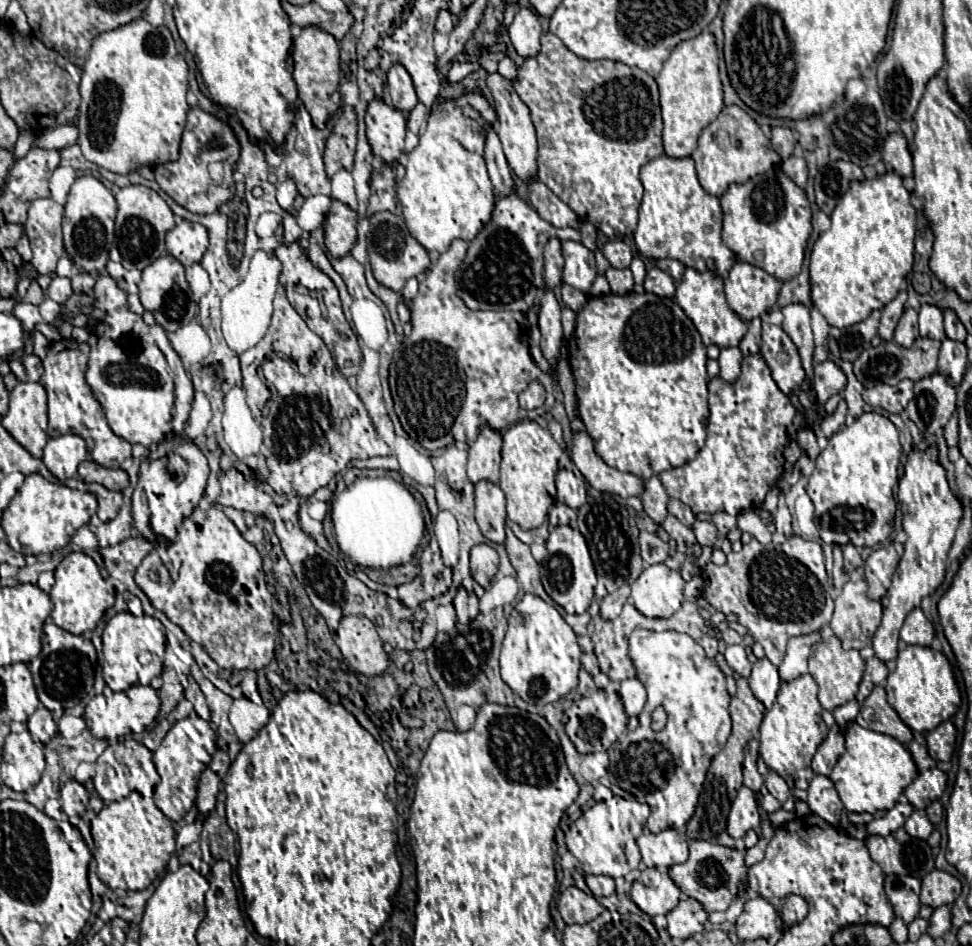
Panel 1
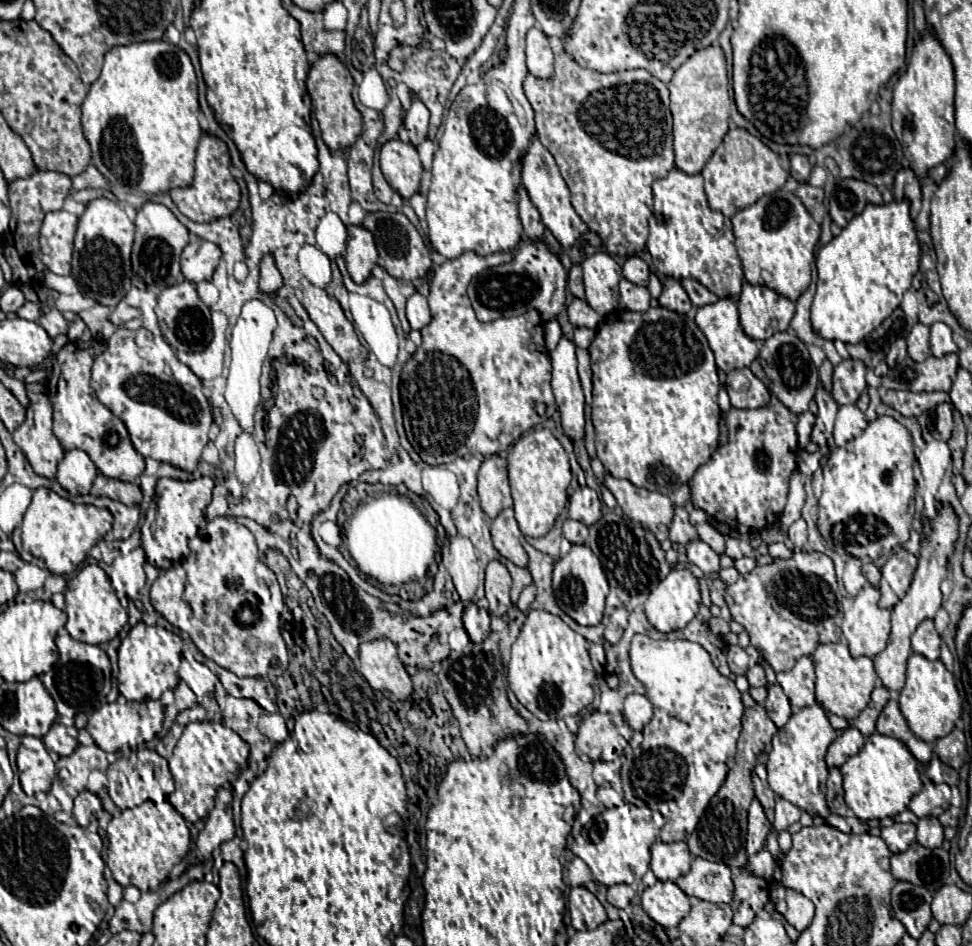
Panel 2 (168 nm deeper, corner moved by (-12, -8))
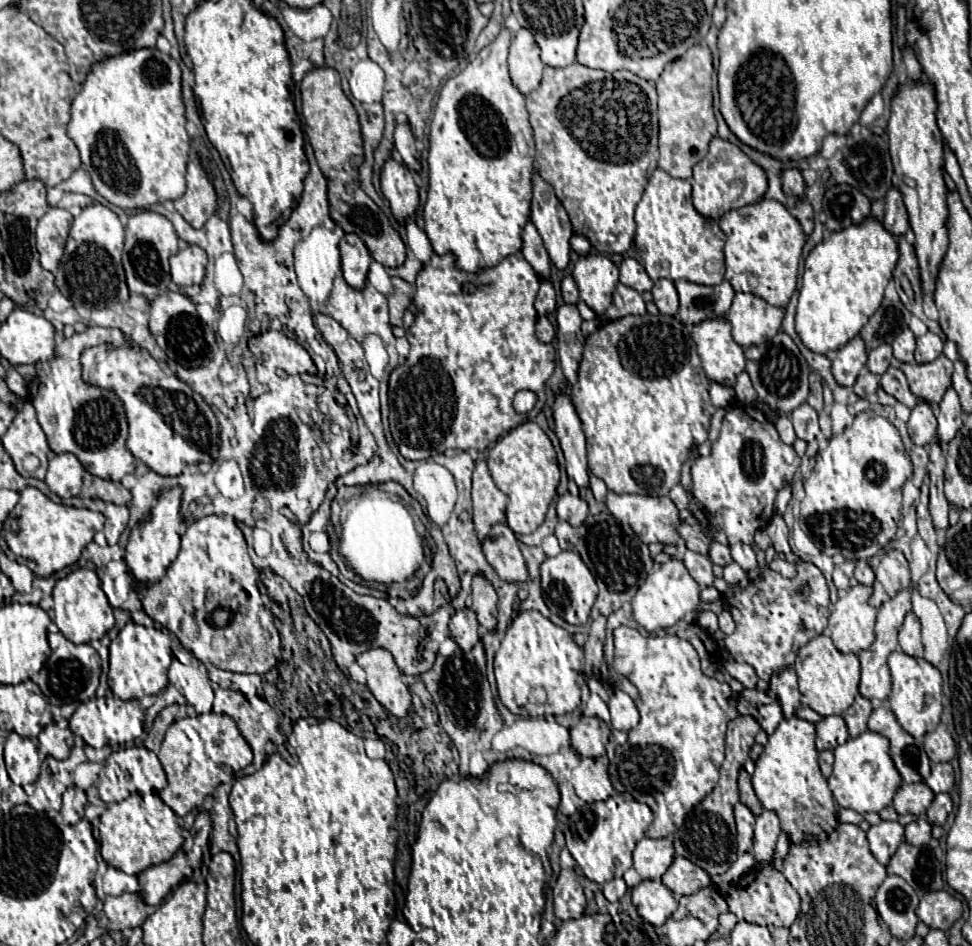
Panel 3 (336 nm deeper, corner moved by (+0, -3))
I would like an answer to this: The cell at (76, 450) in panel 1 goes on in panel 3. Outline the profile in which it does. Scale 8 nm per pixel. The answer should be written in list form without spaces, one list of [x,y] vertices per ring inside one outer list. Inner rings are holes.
[[[62,453],[50,459],[50,467],[44,481],[52,493],[56,493],[62,499],[68,499],[80,493],[82,473],[84,467],[80,465],[80,461],[72,453]]]

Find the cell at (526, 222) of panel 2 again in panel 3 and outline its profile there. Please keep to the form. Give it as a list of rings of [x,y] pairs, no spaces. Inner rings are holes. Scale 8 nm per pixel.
[[[528,221],[522,231],[522,255],[536,273],[544,273],[544,277],[550,277],[550,259],[532,221]]]

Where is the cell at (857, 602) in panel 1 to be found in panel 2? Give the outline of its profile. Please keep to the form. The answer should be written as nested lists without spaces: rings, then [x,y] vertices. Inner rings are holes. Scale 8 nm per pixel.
[[[866,584],[854,598],[852,608],[844,614],[842,634],[848,640],[854,658],[874,658],[884,650],[890,636],[890,612],[878,606],[880,590]]]

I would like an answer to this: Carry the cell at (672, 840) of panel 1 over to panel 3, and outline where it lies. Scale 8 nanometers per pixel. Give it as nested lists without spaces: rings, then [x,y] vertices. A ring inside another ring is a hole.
[[[644,837],[638,841],[634,849],[634,869],[640,873],[642,879],[658,881],[674,859],[672,837],[664,839],[650,839]]]

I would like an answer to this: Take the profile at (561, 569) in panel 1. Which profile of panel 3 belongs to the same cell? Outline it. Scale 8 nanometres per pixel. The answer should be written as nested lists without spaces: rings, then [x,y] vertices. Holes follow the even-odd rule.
[[[560,551],[556,557],[548,557],[542,563],[540,573],[542,573],[544,601],[546,601],[548,609],[572,625],[584,625],[588,621],[590,609],[596,601],[598,587],[596,587],[596,579],[592,577],[590,569],[584,565],[580,555],[576,551]]]

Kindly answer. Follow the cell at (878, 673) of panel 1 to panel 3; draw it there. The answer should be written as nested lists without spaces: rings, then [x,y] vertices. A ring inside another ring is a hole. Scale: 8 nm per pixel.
[[[856,695],[854,703],[850,705],[850,709],[842,715],[846,725],[848,725],[850,737],[856,737],[856,735],[860,735],[860,733],[864,733],[868,729],[866,721],[868,721],[870,711],[872,711],[872,701],[866,699],[864,695]]]

